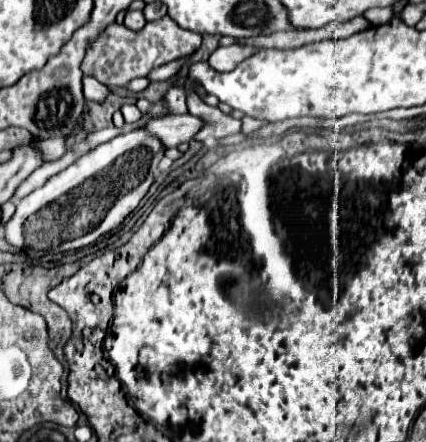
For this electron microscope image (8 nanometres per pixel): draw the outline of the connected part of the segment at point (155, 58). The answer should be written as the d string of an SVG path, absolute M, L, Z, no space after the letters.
M169 16L147 22L145 28L139 32L129 30L123 24L109 24L109 28L105 28L105 32L101 32L101 36L97 36L97 40L93 40L93 44L87 48L87 54L81 60L81 70L87 76L95 76L107 88L123 88L129 80L147 76L153 68L177 58L185 58L193 54L199 46L201 34L179 28L179 24L173 22Z

